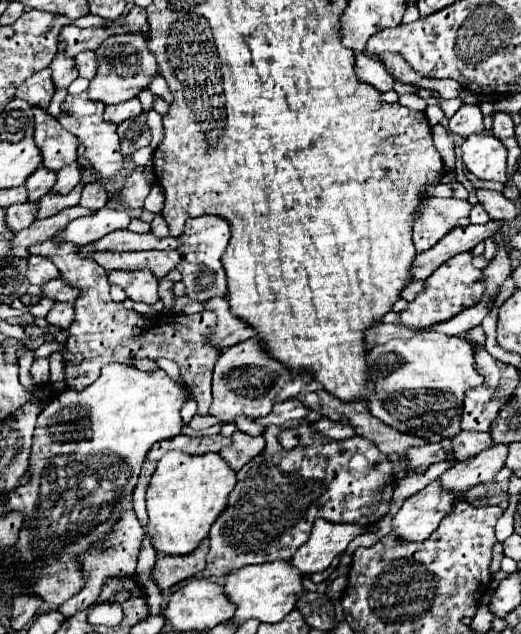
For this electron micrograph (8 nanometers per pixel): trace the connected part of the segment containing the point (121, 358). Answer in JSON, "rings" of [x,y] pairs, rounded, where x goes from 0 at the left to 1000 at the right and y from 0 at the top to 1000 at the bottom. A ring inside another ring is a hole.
{"rings":[[[90,379],[79,385],[63,385],[56,391],[56,401],[75,401],[75,404],[98,407],[121,429],[121,438],[129,445],[140,445],[155,457],[155,470],[148,470],[148,476],[144,476],[144,505],[129,521],[132,524],[129,552],[136,558],[159,558],[159,571],[125,577],[129,606],[144,615],[167,612],[190,593],[190,584],[213,571],[251,574],[251,568],[259,568],[259,565],[286,565],[286,568],[324,565],[344,577],[351,603],[363,609],[367,621],[378,631],[382,644],[370,659],[370,675],[382,681],[382,678],[393,678],[393,675],[417,669],[420,662],[401,656],[405,590],[409,590],[409,577],[424,558],[424,552],[401,539],[401,521],[413,517],[417,498],[409,492],[393,489],[393,492],[378,492],[367,498],[305,495],[305,498],[282,502],[255,489],[244,489],[236,479],[217,476],[209,470],[209,445],[205,445],[202,426],[194,426],[194,420],[186,420],[186,413],[179,413],[179,407],[155,404],[152,394],[155,394],[152,388],[140,388],[136,382],[125,382],[125,379],[121,382]]]}

